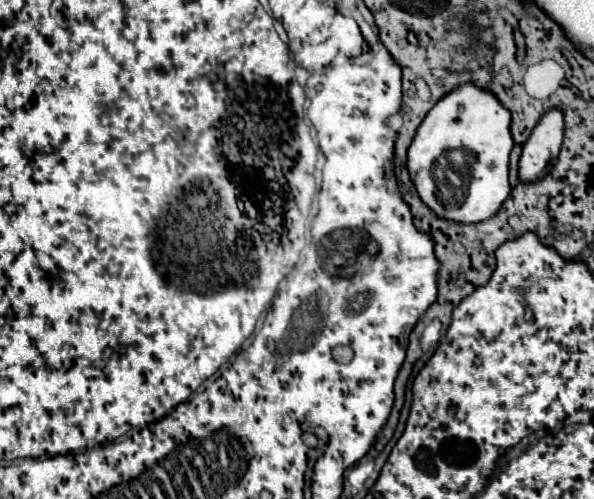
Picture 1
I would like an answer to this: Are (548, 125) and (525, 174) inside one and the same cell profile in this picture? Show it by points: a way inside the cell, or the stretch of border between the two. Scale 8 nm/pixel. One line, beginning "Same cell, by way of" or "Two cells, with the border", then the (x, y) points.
Same cell, by way of (537, 169)

